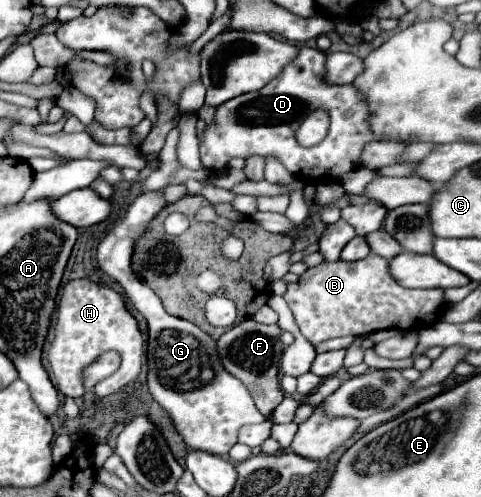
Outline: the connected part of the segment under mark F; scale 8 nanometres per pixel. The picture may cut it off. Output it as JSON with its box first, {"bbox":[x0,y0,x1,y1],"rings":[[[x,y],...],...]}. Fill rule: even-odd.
{"bbox":[218,318,284,420],"rings":[[[248,318],[242,320],[238,326],[234,326],[232,330],[228,330],[226,334],[222,334],[218,340],[218,354],[224,368],[248,386],[258,410],[268,420],[272,416],[272,410],[284,400],[284,392],[278,380],[278,364],[280,364],[280,354],[284,350],[280,334],[282,328],[278,324],[260,324]]]}

